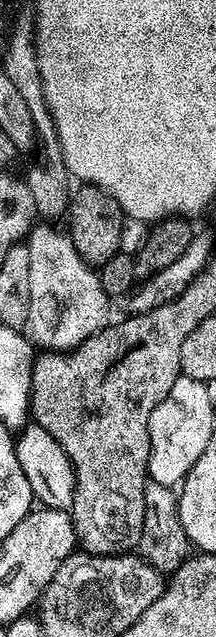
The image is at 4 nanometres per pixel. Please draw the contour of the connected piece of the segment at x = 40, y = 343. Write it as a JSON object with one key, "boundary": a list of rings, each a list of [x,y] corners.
{"boundary":[[[38,223],[30,230],[28,267],[28,337],[39,350],[69,351],[108,324],[111,298],[104,291],[101,276],[78,252],[72,239],[50,223]]]}

